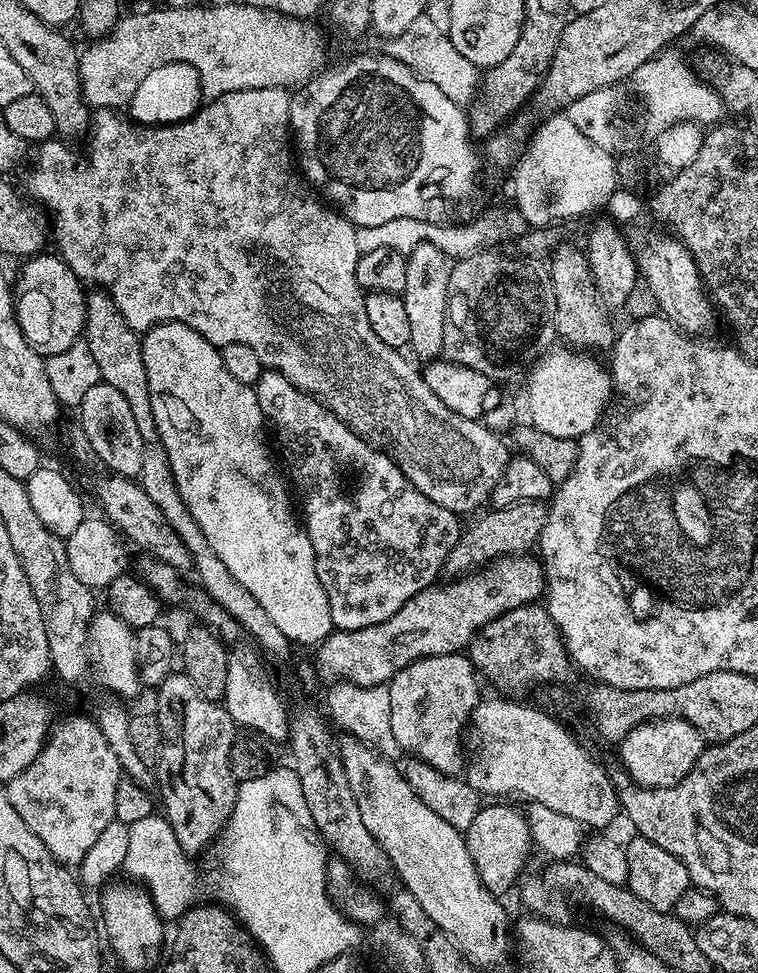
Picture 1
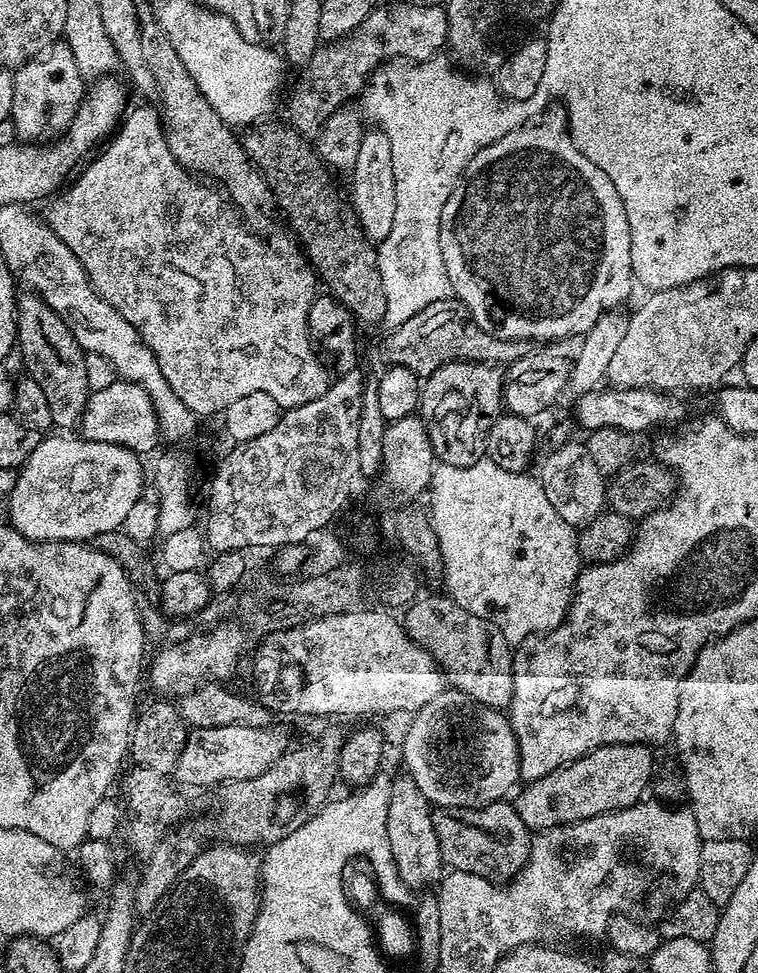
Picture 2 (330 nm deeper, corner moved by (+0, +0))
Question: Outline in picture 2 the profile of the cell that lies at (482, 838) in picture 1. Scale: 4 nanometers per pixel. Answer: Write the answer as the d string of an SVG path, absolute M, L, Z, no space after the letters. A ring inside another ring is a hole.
M607 744L570 762L564 768L546 774L546 778L529 780L519 789L520 797L514 800L518 818L522 818L522 822L530 830L547 830L563 828L565 824L577 824L580 820L589 820L607 812L615 812L617 808L628 808L631 804L639 804L647 793L644 791L647 788L649 791L654 780L654 777L652 778L652 752L653 749L647 744Z

